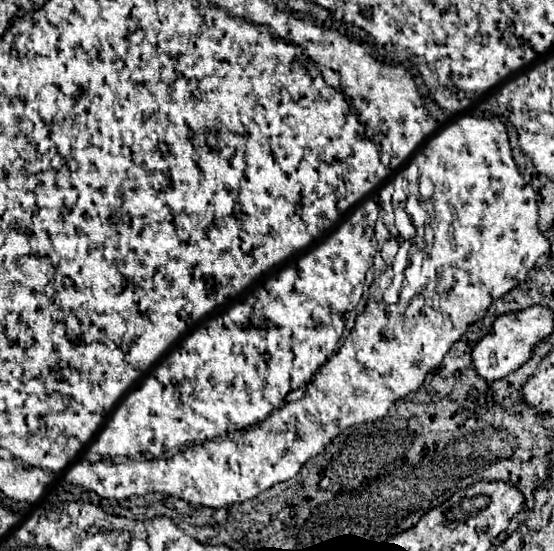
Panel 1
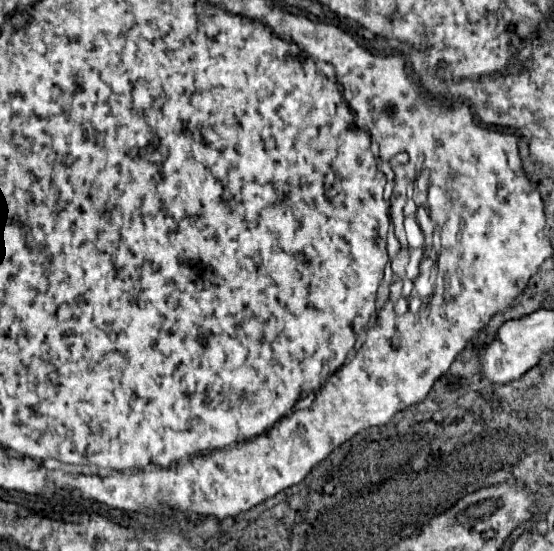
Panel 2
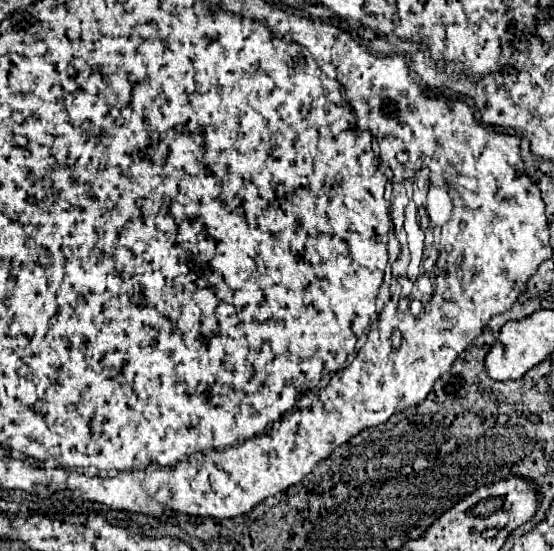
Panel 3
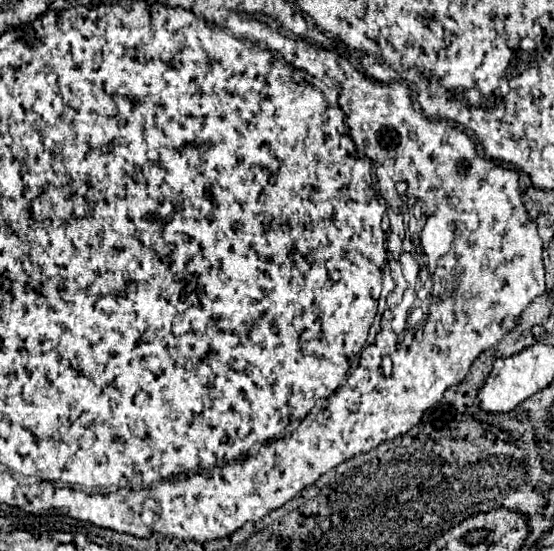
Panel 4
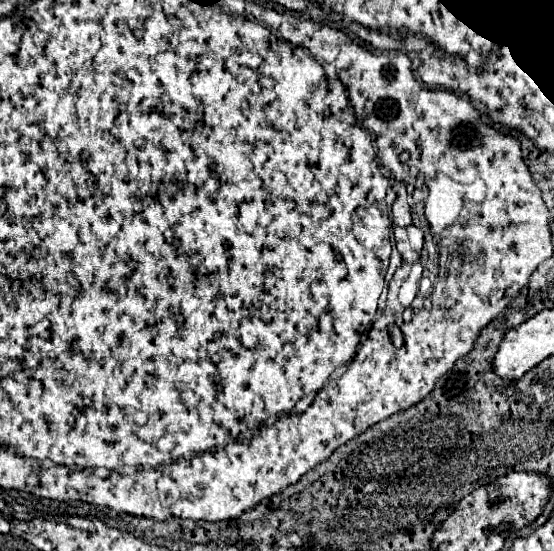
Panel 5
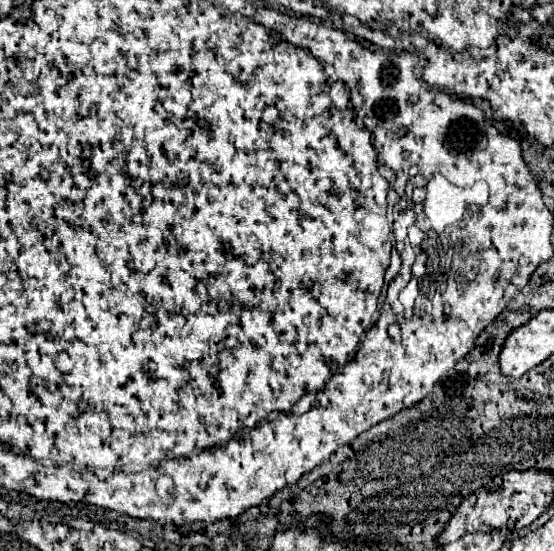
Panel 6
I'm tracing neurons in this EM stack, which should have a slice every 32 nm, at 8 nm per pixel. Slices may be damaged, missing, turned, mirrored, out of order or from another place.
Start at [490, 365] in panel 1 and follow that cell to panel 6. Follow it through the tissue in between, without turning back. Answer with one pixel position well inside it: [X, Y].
[529, 346]

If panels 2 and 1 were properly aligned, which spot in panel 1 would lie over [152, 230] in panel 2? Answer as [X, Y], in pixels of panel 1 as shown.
[162, 241]

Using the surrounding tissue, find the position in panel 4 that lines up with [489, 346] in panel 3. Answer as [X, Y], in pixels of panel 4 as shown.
[479, 379]

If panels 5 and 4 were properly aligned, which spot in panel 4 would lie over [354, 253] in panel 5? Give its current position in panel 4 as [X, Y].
[348, 280]

